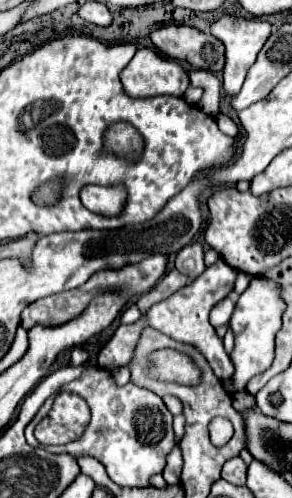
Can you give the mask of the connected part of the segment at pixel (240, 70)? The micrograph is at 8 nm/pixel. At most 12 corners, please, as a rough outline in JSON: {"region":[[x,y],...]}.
{"region":[[220,17],[210,33],[226,47],[222,85],[236,95],[270,37],[264,19]]}

